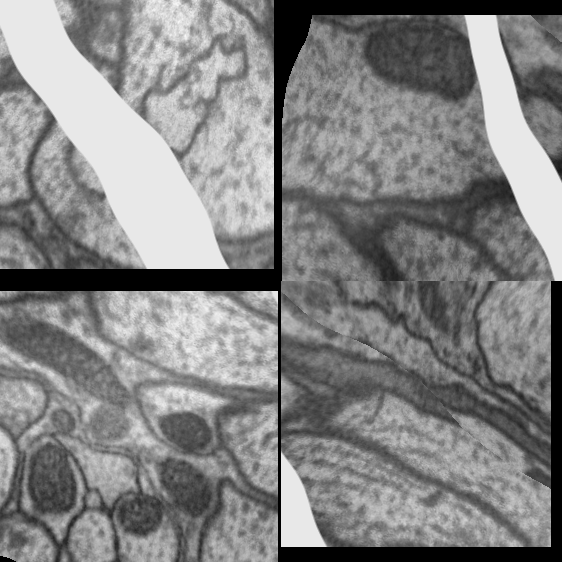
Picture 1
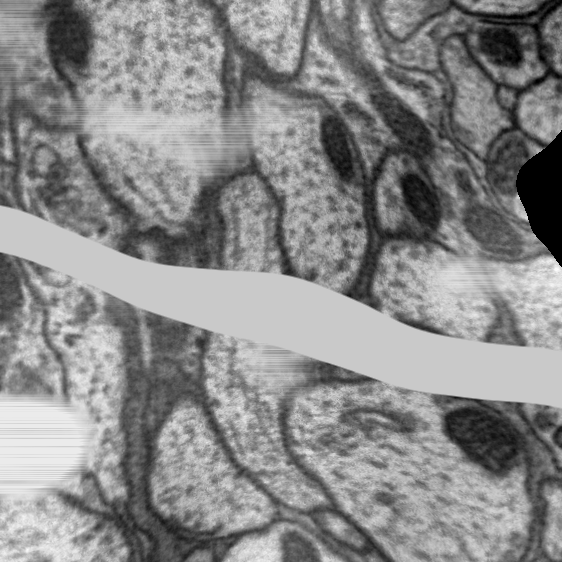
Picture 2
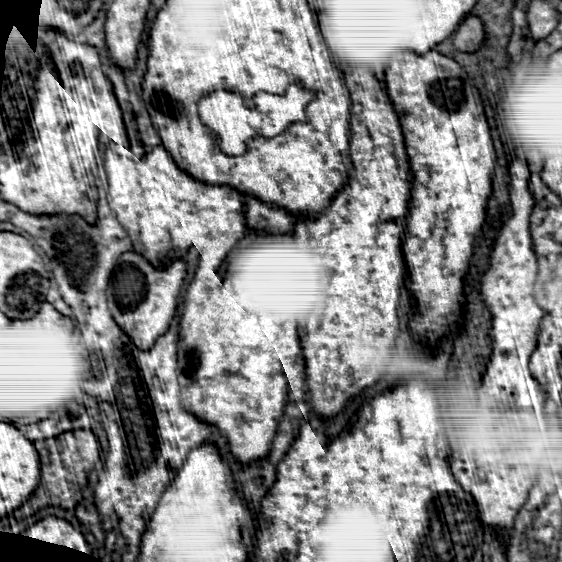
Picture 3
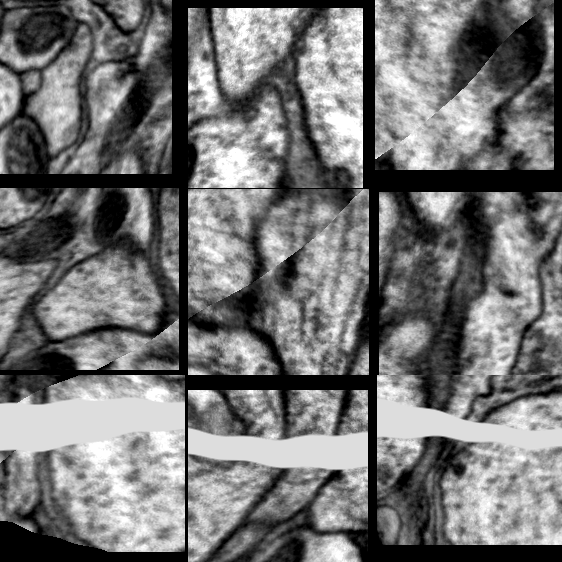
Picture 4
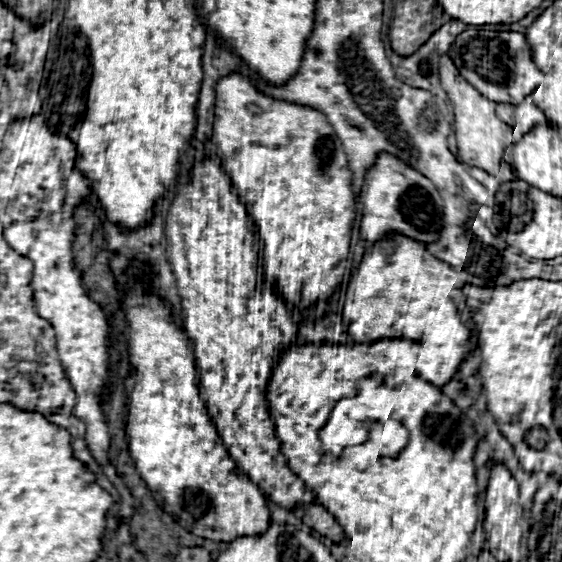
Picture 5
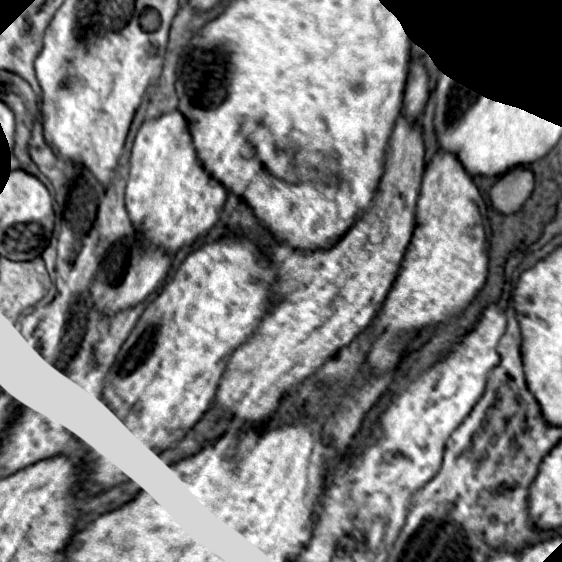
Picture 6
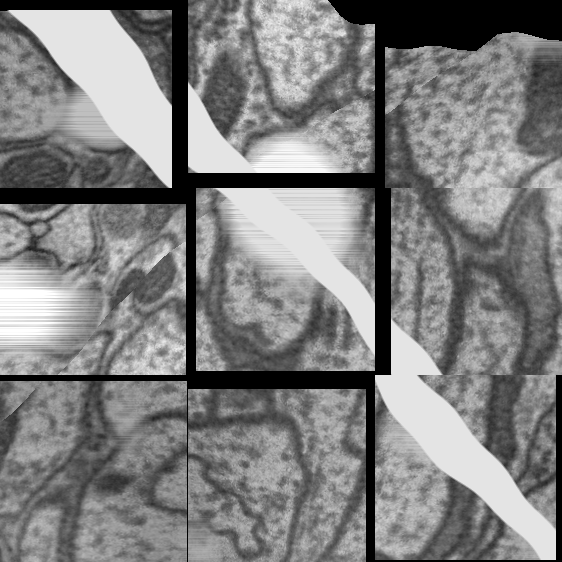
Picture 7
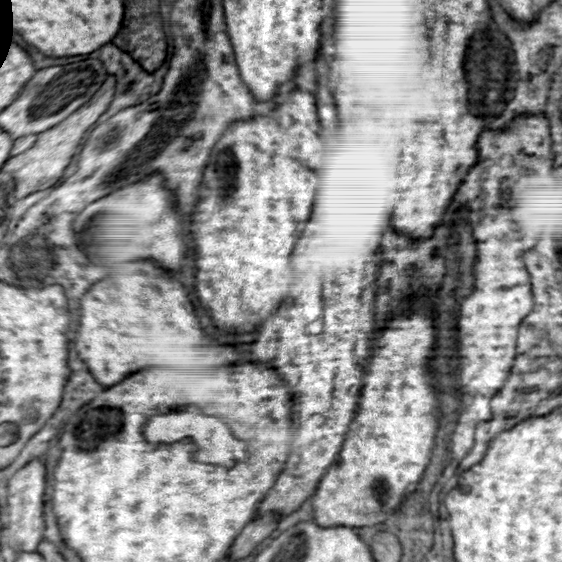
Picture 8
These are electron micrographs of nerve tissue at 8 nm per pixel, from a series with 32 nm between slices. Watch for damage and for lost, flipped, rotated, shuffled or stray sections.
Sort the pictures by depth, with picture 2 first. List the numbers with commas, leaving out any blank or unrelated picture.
2, 6, 4, 8, 5, 3, 7, 1

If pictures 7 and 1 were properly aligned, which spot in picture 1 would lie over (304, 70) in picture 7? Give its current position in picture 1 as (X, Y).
(340, 259)

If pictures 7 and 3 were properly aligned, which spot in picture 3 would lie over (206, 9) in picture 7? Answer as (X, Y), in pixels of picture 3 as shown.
(98, 525)

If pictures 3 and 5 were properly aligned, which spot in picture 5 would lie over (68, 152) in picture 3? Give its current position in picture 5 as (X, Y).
(506, 331)

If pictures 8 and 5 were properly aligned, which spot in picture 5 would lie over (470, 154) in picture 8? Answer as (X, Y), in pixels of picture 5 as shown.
(77, 160)

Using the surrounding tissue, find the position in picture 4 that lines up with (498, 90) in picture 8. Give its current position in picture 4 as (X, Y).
(524, 64)

